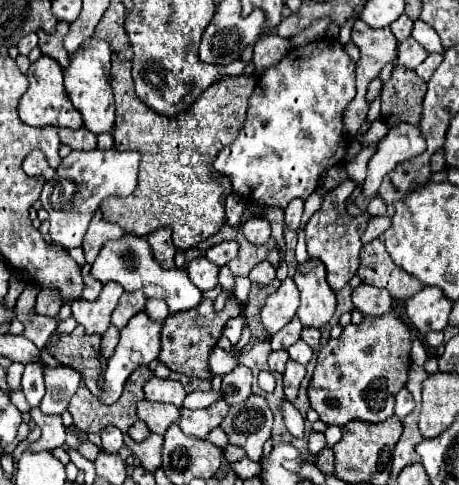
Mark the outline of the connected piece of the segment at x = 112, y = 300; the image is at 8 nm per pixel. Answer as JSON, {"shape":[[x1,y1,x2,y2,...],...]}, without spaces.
{"shape":[[108,282,94,302,88,300,72,302,72,316,76,318,78,324,82,324,88,330,88,334,104,334,104,330,108,330,110,326,110,316,118,306,122,292,124,288,120,284]]}

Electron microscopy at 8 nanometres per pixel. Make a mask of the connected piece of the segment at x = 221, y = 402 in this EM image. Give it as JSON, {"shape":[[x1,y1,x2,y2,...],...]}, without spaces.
{"shape":[[218,398,212,406,204,408,204,410,180,410,180,418,178,424,184,430,184,434,192,436,192,438,208,438,210,430,214,430,224,414,228,414,228,404,224,398]]}

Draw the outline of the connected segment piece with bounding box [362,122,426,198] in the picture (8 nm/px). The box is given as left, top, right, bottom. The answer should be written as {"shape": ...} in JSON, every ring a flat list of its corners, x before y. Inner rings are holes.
{"shape":[[402,122,400,126,388,126,384,138,376,142,376,152,368,160,366,178,362,182,362,196,374,198,382,186,382,178,396,164,406,162,426,150,426,142,418,126]]}

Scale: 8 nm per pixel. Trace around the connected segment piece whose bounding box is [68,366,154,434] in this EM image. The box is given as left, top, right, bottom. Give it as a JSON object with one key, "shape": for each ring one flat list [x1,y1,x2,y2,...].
{"shape":[[148,366,138,367,129,376,128,382,126,382,126,388,124,388,120,400,114,402,114,404,110,404,110,406,102,404,102,402,84,386,84,382,80,382,78,392,72,396,70,406,68,406,68,412,70,412,72,418,74,418,74,426,76,426,78,430,82,430,82,432,88,432,88,434,100,434,100,430,104,430,106,426,116,426,116,428,120,428,122,432,128,432,128,428,138,420,138,418,136,418,136,402,138,402,138,400,144,400,144,390,142,390,142,388,144,388,144,384,148,382,148,376,152,376,152,374,154,374,154,372,152,372]]}

